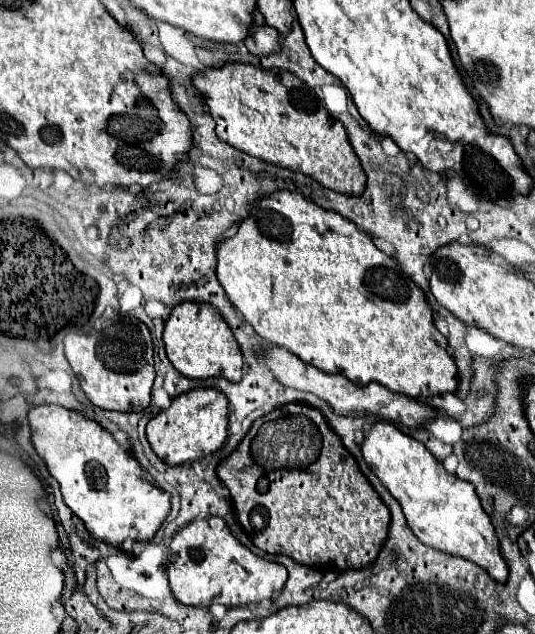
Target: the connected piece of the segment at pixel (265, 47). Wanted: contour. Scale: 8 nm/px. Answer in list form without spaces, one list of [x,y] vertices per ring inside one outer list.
[[[253,24],[251,28],[249,28],[249,34],[247,34],[247,38],[245,38],[245,46],[249,48],[249,52],[251,54],[263,54],[263,56],[267,56],[267,54],[273,54],[273,52],[277,52],[279,48],[279,32],[277,30],[273,30],[273,26],[267,26],[267,24],[263,24],[263,26],[259,26],[259,24]]]

